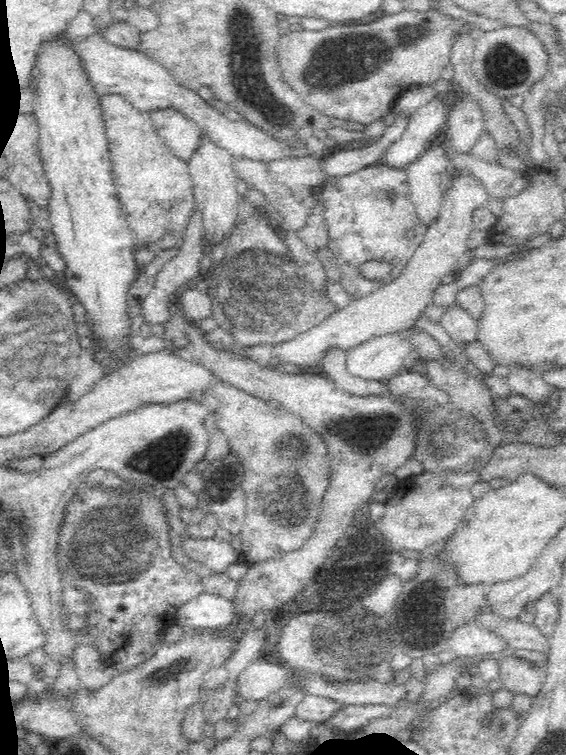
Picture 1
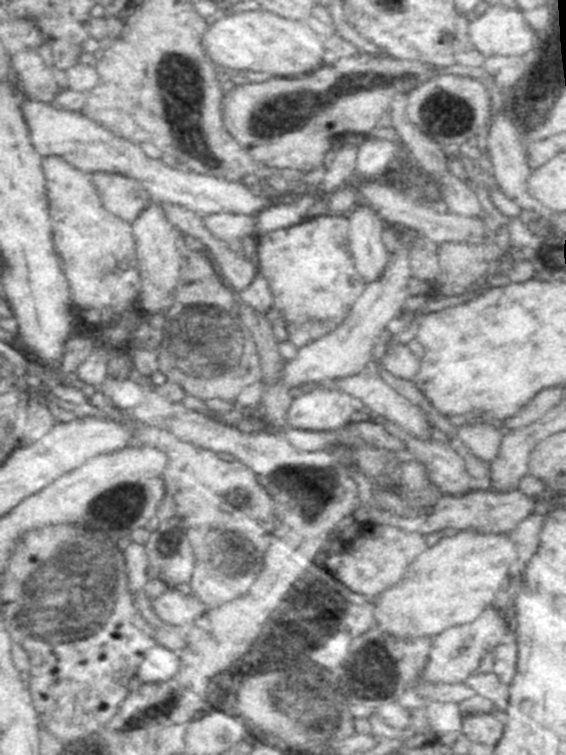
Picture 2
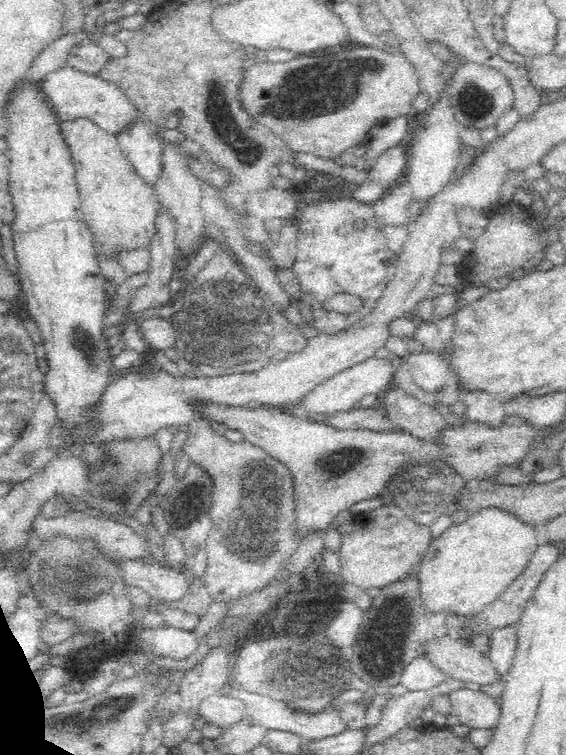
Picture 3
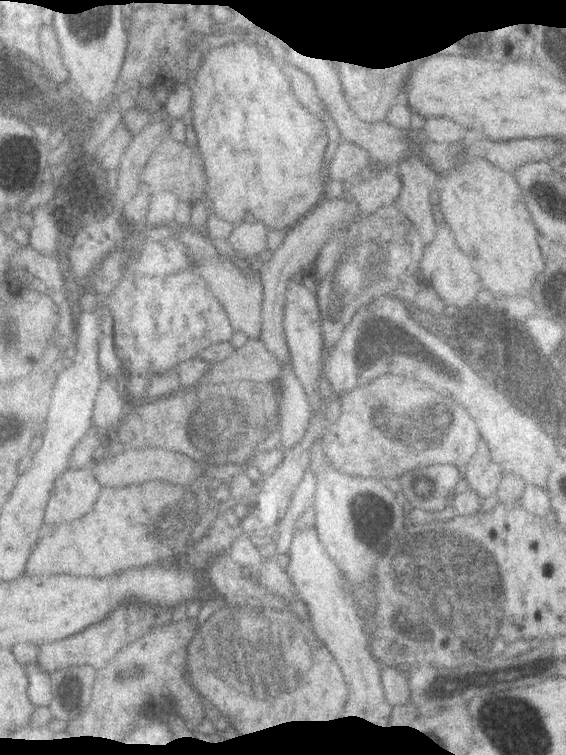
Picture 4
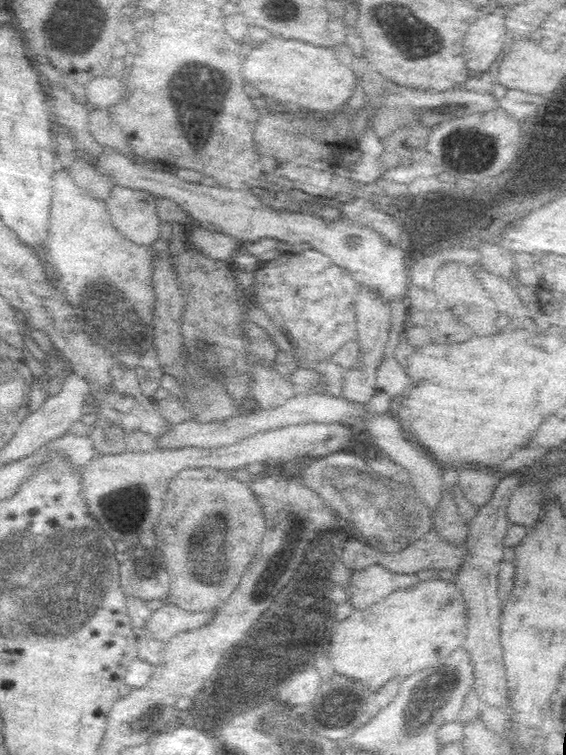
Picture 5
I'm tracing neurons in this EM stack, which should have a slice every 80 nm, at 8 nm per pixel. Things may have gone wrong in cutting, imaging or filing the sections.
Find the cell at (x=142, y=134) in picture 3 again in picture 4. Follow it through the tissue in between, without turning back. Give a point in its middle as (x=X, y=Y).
(x=73, y=493)

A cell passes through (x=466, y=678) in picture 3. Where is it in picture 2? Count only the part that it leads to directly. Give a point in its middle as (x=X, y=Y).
(x=488, y=686)

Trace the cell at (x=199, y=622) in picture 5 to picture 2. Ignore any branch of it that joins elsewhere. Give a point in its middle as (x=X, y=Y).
(x=182, y=607)

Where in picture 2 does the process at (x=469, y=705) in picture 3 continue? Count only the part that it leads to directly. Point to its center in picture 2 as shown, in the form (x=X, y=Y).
(x=488, y=731)

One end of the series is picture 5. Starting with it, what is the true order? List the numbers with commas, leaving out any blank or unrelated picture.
5, 4, 2, 1, 3

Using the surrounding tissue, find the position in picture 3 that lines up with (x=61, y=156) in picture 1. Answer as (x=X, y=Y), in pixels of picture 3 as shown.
(x=31, y=182)

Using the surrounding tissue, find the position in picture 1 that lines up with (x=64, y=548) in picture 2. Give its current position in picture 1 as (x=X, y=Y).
(x=115, y=489)

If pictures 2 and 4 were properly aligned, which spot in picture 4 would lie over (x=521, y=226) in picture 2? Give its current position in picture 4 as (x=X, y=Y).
(x=134, y=104)

